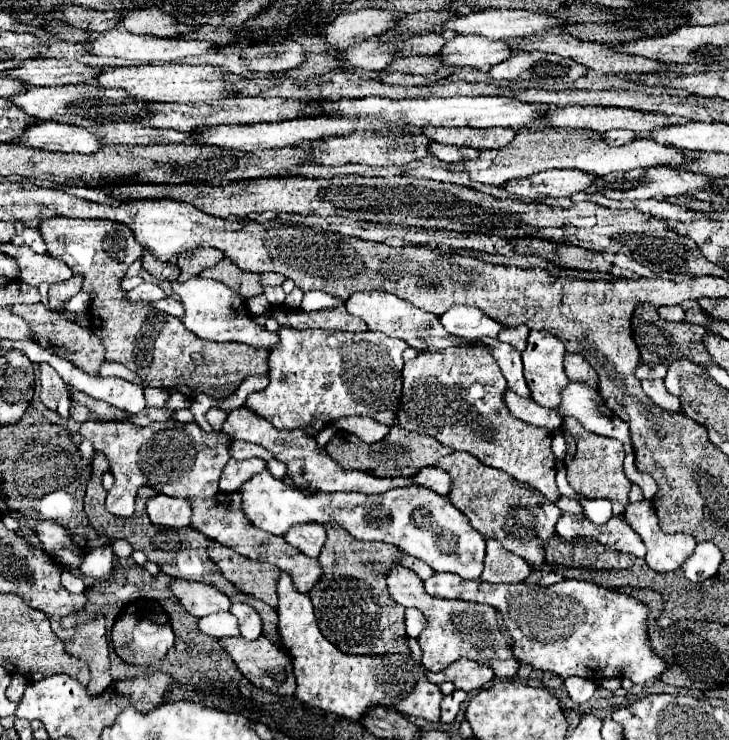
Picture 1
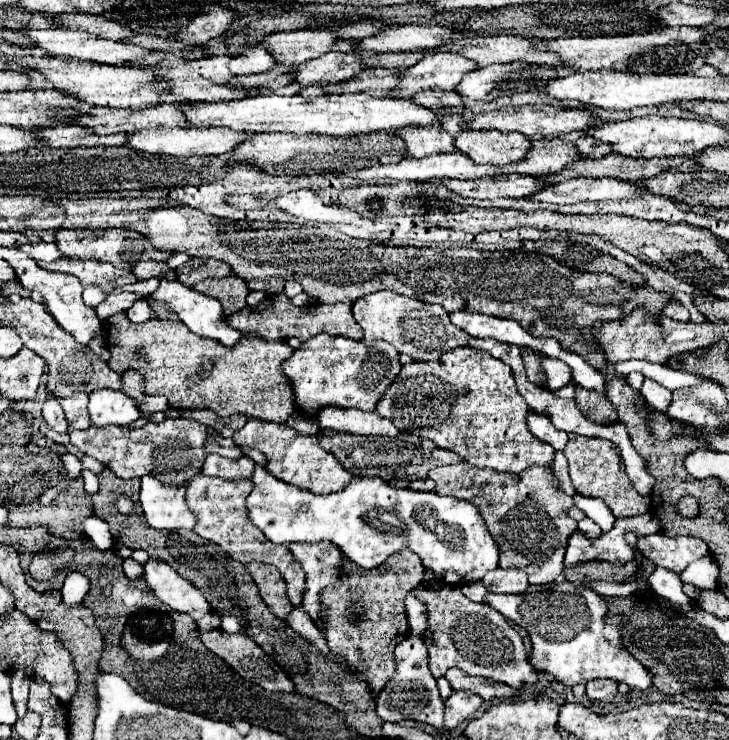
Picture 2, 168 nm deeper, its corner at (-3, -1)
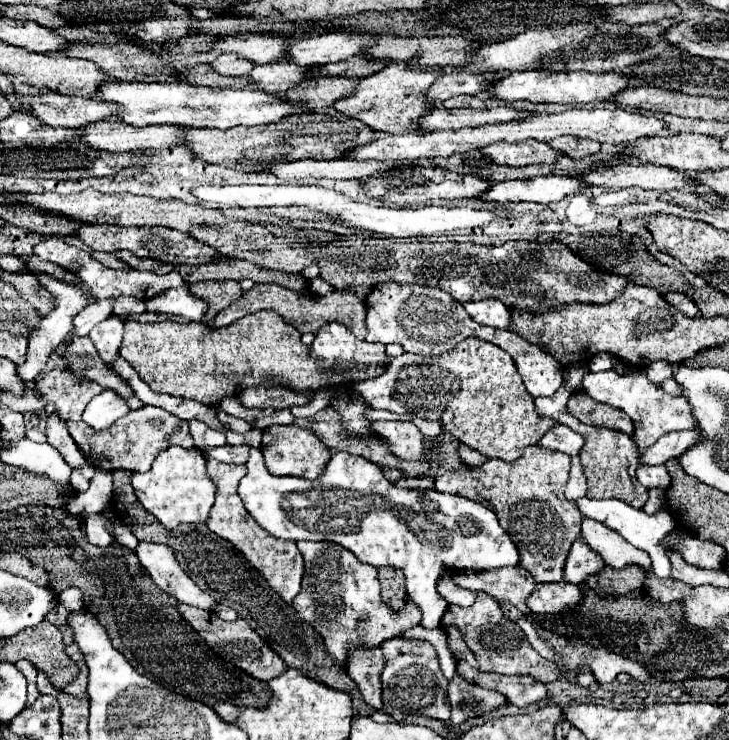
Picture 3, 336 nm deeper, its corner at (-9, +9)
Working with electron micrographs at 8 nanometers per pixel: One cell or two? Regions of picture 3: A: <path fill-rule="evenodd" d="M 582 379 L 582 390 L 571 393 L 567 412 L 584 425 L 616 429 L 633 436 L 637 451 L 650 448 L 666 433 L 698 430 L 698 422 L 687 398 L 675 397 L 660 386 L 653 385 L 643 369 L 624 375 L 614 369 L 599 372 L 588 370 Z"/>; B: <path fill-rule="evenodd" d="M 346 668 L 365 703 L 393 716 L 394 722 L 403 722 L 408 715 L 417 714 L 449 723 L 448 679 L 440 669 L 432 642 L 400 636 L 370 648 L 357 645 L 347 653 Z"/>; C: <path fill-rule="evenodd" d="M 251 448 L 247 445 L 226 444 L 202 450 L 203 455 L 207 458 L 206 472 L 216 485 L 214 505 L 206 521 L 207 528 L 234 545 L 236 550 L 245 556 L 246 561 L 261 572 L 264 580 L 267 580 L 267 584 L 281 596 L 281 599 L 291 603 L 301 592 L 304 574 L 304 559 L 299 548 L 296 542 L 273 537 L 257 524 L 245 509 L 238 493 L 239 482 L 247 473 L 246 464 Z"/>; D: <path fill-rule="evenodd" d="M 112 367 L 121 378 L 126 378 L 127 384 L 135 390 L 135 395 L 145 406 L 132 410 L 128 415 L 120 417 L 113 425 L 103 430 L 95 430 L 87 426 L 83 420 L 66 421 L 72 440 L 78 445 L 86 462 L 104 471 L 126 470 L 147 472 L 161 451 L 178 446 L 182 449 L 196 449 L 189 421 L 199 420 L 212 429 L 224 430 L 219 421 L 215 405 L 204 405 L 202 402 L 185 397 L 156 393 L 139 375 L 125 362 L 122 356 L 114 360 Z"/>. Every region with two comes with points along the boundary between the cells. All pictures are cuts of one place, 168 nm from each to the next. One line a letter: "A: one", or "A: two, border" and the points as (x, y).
A: two, border (581, 390), (600, 403), (620, 408), (631, 420), (633, 435)
B: two, border (382, 644), (381, 650), (385, 660), (379, 677), (382, 709)
C: two, border (207, 459), (214, 458), (222, 462), (245, 464)
D: two, border (145, 406), (147, 404), (159, 406), (188, 421)

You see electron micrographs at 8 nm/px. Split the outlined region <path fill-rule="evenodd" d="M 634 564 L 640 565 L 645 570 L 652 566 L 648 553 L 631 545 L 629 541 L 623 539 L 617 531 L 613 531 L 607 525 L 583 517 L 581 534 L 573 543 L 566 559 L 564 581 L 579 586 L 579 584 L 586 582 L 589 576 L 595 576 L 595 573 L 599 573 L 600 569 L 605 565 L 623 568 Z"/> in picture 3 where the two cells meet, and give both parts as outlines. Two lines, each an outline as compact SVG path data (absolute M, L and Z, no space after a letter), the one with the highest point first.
M583 517L581 537L585 539L593 551L599 553L605 565L614 568L629 567L629 565L640 565L648 570L652 566L649 554L631 545L623 539L617 531L613 531L607 525Z
M579 536L568 553L564 566L564 581L579 586L586 582L589 576L599 573L604 566L605 562L601 555L593 551L585 539Z

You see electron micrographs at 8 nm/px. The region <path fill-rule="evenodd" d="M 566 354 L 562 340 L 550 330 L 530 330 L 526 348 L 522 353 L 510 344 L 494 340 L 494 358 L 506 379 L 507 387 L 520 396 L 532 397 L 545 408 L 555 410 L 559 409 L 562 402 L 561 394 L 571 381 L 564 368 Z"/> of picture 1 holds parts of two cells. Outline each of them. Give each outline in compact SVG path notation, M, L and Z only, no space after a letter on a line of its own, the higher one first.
M530 330L526 348L521 353L524 378L533 400L541 406L550 409L559 409L562 402L562 392L570 379L564 368L564 360L567 354L562 340L558 339L550 330Z
M494 340L494 358L506 379L507 387L520 396L531 397L530 389L524 378L521 352L510 344Z

